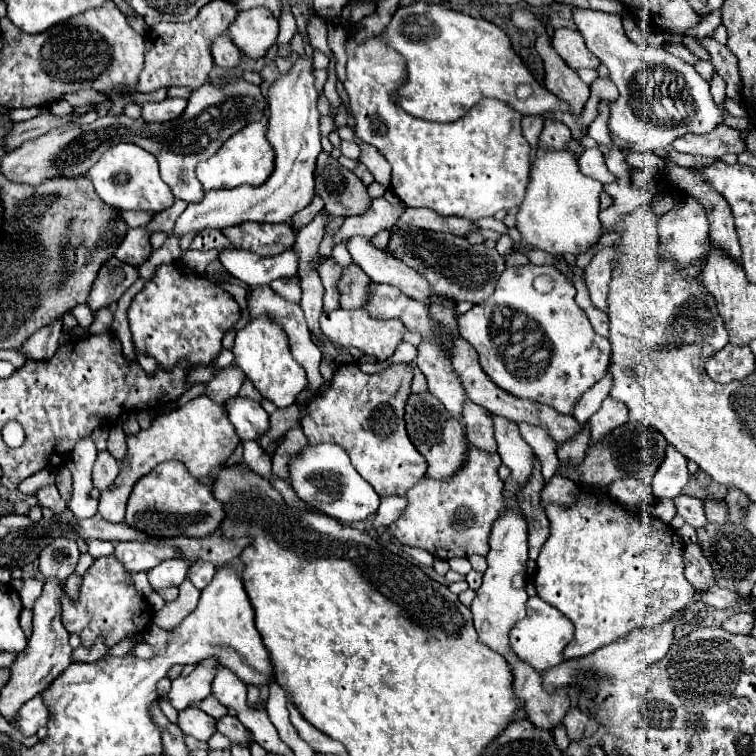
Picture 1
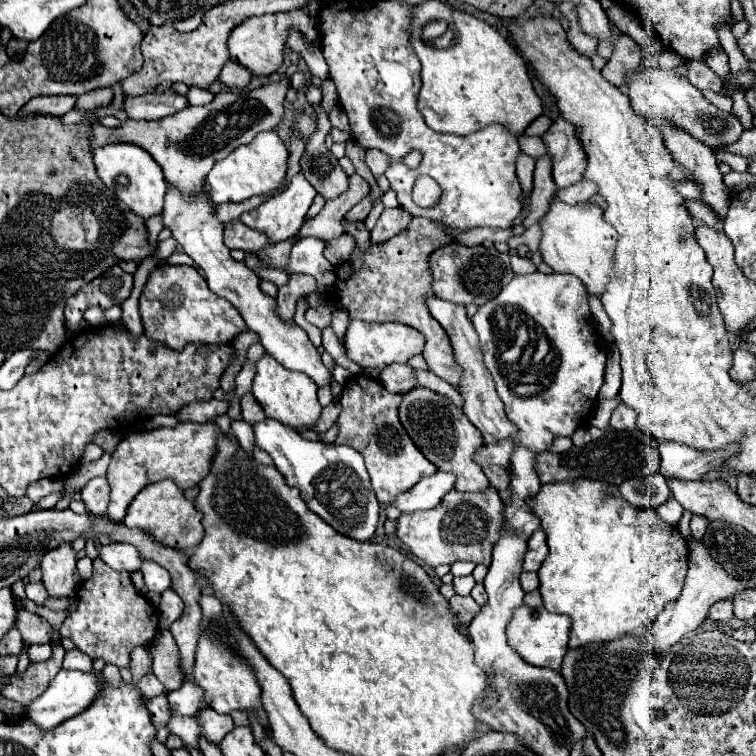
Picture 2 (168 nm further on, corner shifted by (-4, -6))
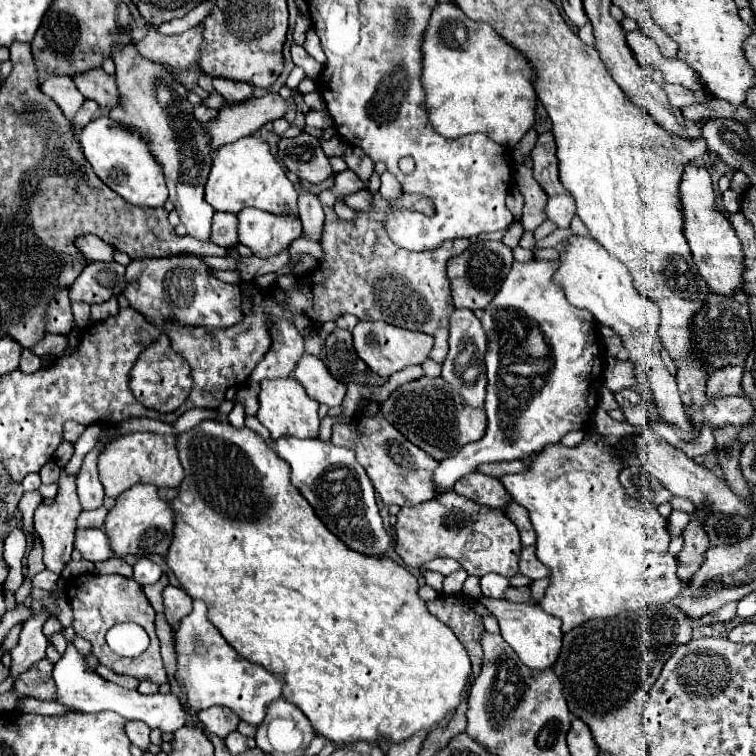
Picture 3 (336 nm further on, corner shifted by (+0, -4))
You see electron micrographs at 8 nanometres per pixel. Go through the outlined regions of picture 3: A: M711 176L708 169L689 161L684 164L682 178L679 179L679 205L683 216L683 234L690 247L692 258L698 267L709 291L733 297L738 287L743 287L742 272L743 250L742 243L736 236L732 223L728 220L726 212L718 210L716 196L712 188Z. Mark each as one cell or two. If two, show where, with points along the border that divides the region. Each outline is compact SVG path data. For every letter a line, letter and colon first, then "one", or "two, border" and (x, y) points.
A: one

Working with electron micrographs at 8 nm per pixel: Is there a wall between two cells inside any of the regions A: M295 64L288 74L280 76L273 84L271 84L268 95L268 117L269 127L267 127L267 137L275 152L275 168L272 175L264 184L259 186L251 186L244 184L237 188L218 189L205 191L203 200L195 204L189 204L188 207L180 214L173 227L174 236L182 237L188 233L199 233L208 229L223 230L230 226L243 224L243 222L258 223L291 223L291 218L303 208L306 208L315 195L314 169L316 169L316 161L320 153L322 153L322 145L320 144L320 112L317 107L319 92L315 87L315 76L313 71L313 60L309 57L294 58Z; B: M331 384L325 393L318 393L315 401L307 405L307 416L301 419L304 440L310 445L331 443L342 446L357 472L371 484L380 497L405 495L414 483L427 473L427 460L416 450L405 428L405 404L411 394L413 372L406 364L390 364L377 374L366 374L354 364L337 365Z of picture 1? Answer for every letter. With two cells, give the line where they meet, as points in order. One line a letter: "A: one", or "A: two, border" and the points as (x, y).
A: one
B: one

